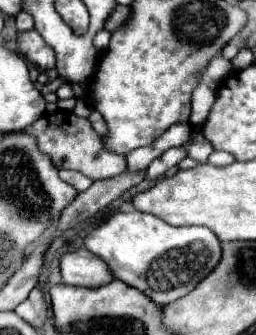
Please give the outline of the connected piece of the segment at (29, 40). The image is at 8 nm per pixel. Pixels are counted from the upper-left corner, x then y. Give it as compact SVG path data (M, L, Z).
M36 30L18 32L16 36L18 50L22 56L26 56L32 64L36 64L40 70L52 70L56 68L56 56L54 50L42 40L42 36Z

